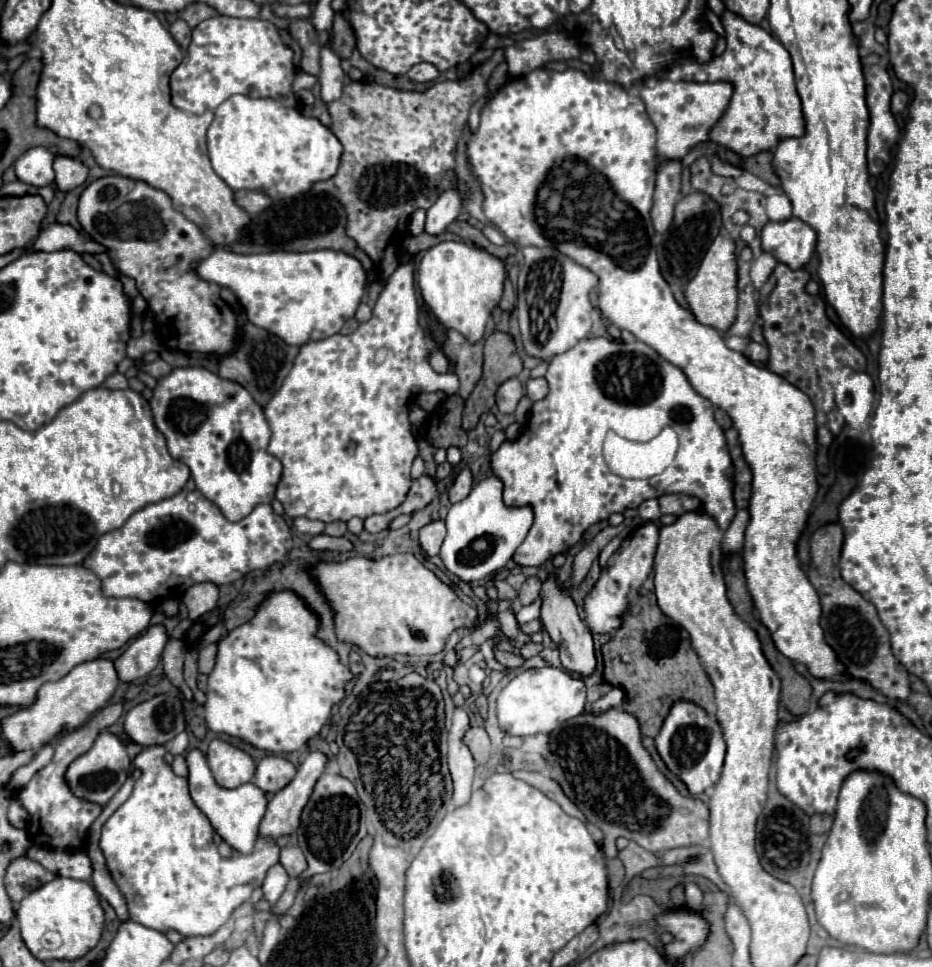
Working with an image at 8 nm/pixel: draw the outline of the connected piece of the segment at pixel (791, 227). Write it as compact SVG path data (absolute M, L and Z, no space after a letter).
M796 217L780 223L776 221L766 223L760 239L762 249L766 253L774 255L778 261L794 269L804 267L816 249L814 229Z

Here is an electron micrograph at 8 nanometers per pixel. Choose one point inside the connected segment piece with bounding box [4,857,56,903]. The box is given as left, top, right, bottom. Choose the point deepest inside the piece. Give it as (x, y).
(23, 875)

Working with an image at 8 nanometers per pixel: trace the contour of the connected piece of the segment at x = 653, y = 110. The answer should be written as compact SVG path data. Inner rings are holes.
M654 79L648 83L656 83L654 87L640 87L640 97L646 105L646 111L658 131L656 153L658 161L662 159L684 159L696 145L710 141L710 131L714 123L724 115L730 105L730 95L734 93L734 85L726 81L718 83L694 83L694 81L670 81L670 79Z

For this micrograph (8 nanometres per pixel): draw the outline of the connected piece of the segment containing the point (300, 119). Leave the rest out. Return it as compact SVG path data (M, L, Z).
M232 95L214 115L208 127L208 155L214 171L234 191L262 189L272 199L288 199L338 171L342 145L336 135L318 119L304 117L276 99Z

